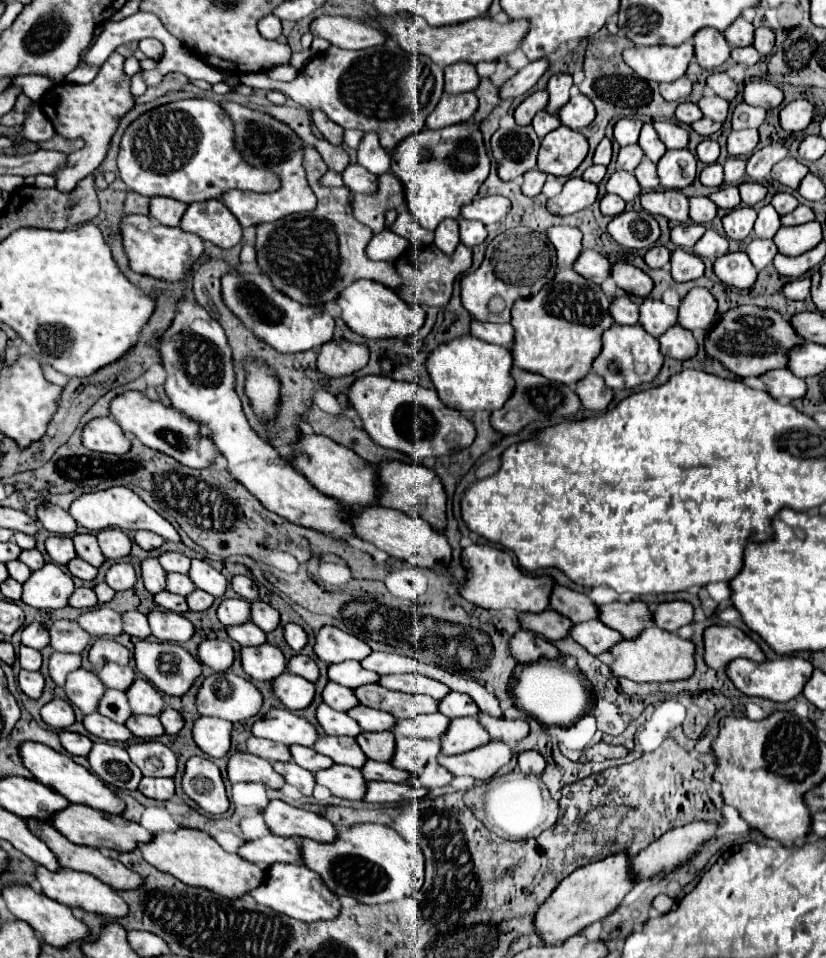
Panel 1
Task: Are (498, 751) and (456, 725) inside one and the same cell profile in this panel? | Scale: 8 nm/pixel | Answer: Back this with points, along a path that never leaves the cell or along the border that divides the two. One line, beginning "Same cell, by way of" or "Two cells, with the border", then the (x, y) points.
Two cells, with the border (441, 753), (448, 756), (463, 754), (483, 746), (491, 739)

